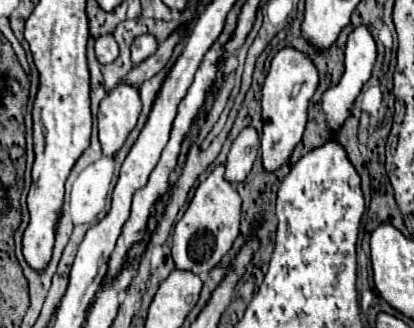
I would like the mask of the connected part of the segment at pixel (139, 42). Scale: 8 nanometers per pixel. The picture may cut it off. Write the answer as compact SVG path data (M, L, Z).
M141 34L133 40L131 44L131 60L133 64L143 62L145 58L149 58L153 52L157 50L157 40L151 34Z

